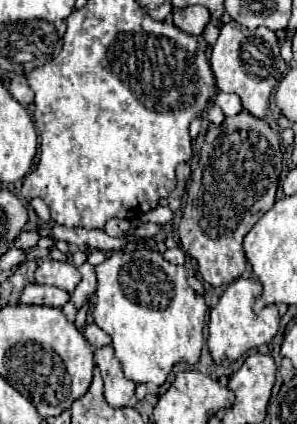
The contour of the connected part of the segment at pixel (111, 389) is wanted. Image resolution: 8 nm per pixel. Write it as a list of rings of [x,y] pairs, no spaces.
[[[102,346],[94,352],[96,366],[102,372],[104,378],[104,396],[110,406],[130,406],[134,400],[134,388],[136,384],[128,380],[122,374],[122,364],[114,358],[114,348],[112,346]]]

